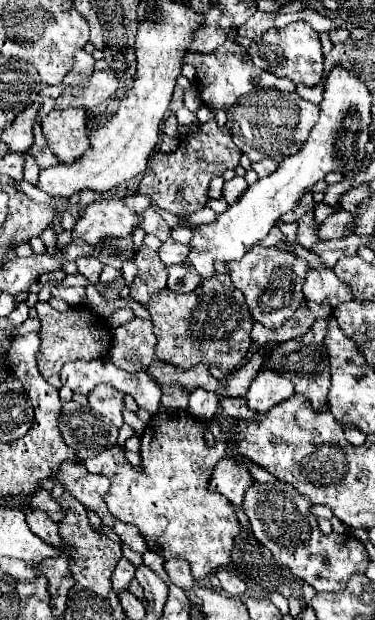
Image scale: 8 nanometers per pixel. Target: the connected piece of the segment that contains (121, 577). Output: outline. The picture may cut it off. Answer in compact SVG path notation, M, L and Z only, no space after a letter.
M120 558L120 562L116 564L116 570L112 574L112 588L114 592L120 596L124 590L128 590L128 584L130 580L134 578L134 566L126 560L126 558Z

